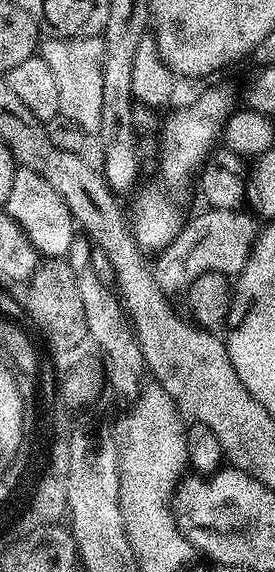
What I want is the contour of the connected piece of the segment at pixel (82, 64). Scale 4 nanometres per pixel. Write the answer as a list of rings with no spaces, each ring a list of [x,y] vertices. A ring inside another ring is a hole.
[[[76,37],[72,41],[48,39],[42,45],[42,55],[50,63],[50,72],[58,83],[58,103],[63,116],[69,117],[89,135],[99,134],[102,119],[102,69],[104,38]]]

